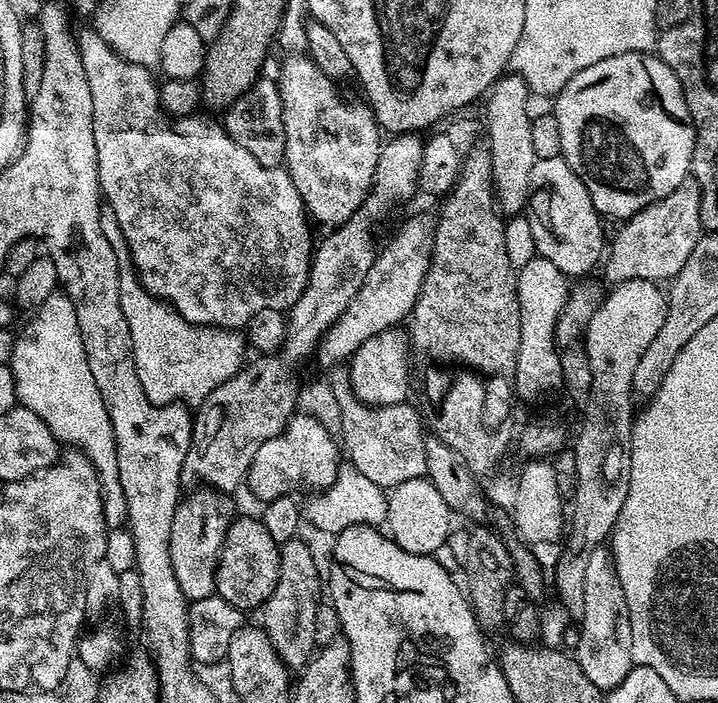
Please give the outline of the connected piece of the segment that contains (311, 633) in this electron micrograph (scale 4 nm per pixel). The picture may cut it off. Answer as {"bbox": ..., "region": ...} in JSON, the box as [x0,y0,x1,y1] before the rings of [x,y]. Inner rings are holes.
{"bbox":[262,538,322,670],"region":[[[303,538],[287,540],[285,544],[280,545],[280,573],[270,598],[262,606],[262,627],[276,648],[280,661],[289,670],[303,669],[312,659],[317,647],[314,622],[318,606],[322,603],[320,584],[322,588],[322,572],[320,576],[316,556]]]}

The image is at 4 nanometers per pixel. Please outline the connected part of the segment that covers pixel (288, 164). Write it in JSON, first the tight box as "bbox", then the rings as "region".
{"bbox":[278,54,382,226],"region":[[[288,54],[280,64],[278,85],[282,122],[286,136],[283,167],[290,174],[311,219],[327,226],[347,222],[362,206],[372,190],[378,154],[382,147],[382,129],[367,103],[355,104],[336,89],[337,81],[326,75],[307,54]]]}

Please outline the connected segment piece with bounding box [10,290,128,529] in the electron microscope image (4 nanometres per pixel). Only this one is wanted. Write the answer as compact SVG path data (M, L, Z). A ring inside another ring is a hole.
M56 290L43 305L35 309L34 316L36 321L32 324L32 332L36 336L20 334L14 342L10 367L16 383L16 399L23 407L34 410L34 414L38 414L38 418L52 428L57 441L69 440L72 446L87 456L95 479L96 476L100 479L103 523L123 529L128 519L128 503L120 481L116 439L110 426L110 414L106 414L102 394L98 394L98 386L94 386L94 374L90 374L90 366L86 362L78 314L71 298L63 291Z

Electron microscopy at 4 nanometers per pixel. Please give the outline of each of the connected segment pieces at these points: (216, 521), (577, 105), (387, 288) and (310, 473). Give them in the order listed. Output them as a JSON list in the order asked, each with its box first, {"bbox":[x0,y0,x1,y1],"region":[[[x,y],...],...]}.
[{"bbox":[170,490,232,602],"region":[[[203,490],[196,492],[192,497],[181,499],[174,522],[170,526],[170,566],[174,566],[174,578],[182,586],[182,594],[189,602],[210,598],[216,591],[216,564],[220,561],[220,548],[224,545],[226,530],[232,524],[232,496],[219,490]]]},{"bbox":[554,52,695,222],"region":[[[627,52],[594,62],[594,66],[578,70],[578,74],[566,82],[554,101],[556,132],[560,135],[559,155],[564,157],[570,170],[582,178],[592,204],[601,217],[613,216],[619,222],[627,221],[628,217],[638,214],[646,206],[669,196],[683,180],[689,179],[695,130],[687,119],[679,120],[668,109],[684,110],[687,102],[674,70],[670,70],[670,66],[666,66],[659,56]]]},{"bbox":[314,216,433,370],"region":[[[414,216],[401,226],[396,238],[377,253],[358,294],[317,345],[314,356],[324,370],[343,365],[364,342],[388,328],[397,327],[400,320],[409,317],[432,261],[433,238],[431,219]]]},{"bbox":[246,412,340,504],"region":[[[303,412],[293,413],[284,431],[280,432],[274,438],[268,439],[266,444],[255,454],[254,462],[248,468],[248,475],[246,477],[247,487],[250,486],[251,492],[264,504],[276,497],[289,495],[294,491],[292,489],[299,484],[302,476],[304,476],[308,483],[316,486],[316,489],[326,489],[336,481],[336,476],[340,469],[338,450],[340,454],[340,448],[333,433],[326,430],[318,420]]]}]

